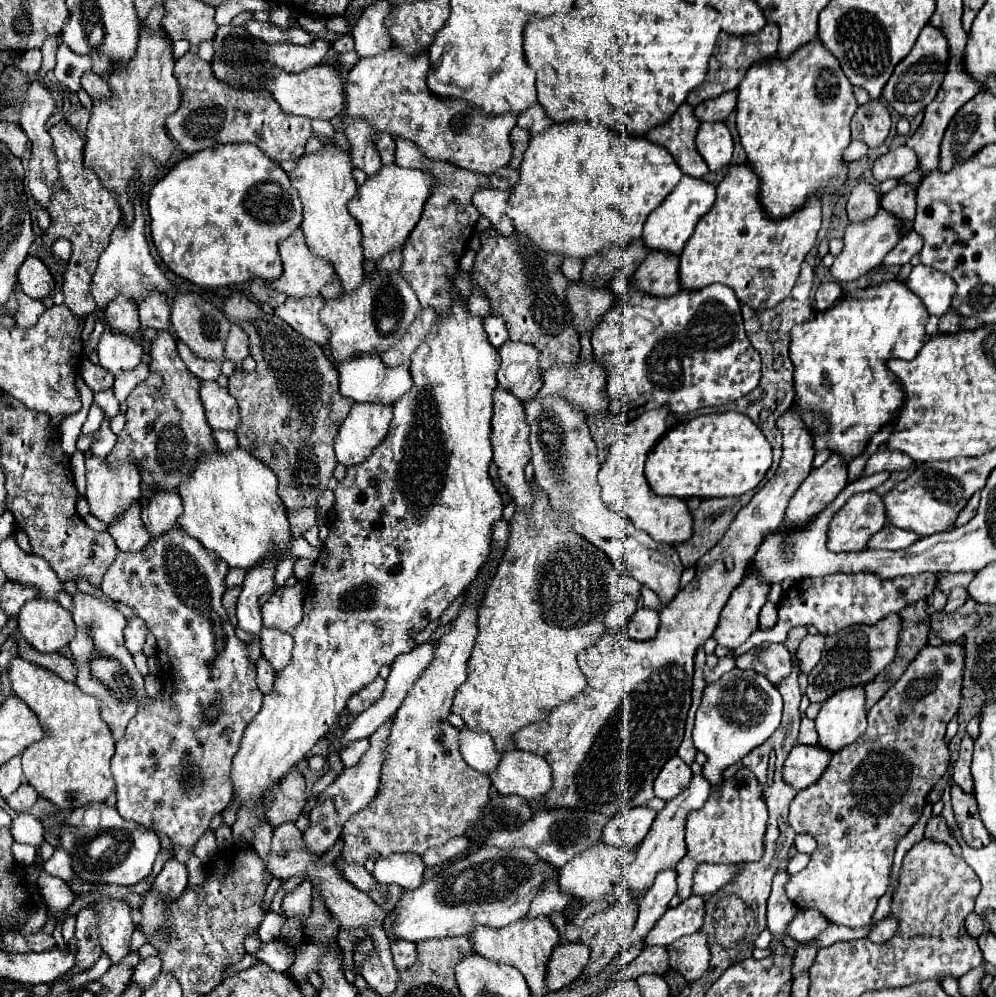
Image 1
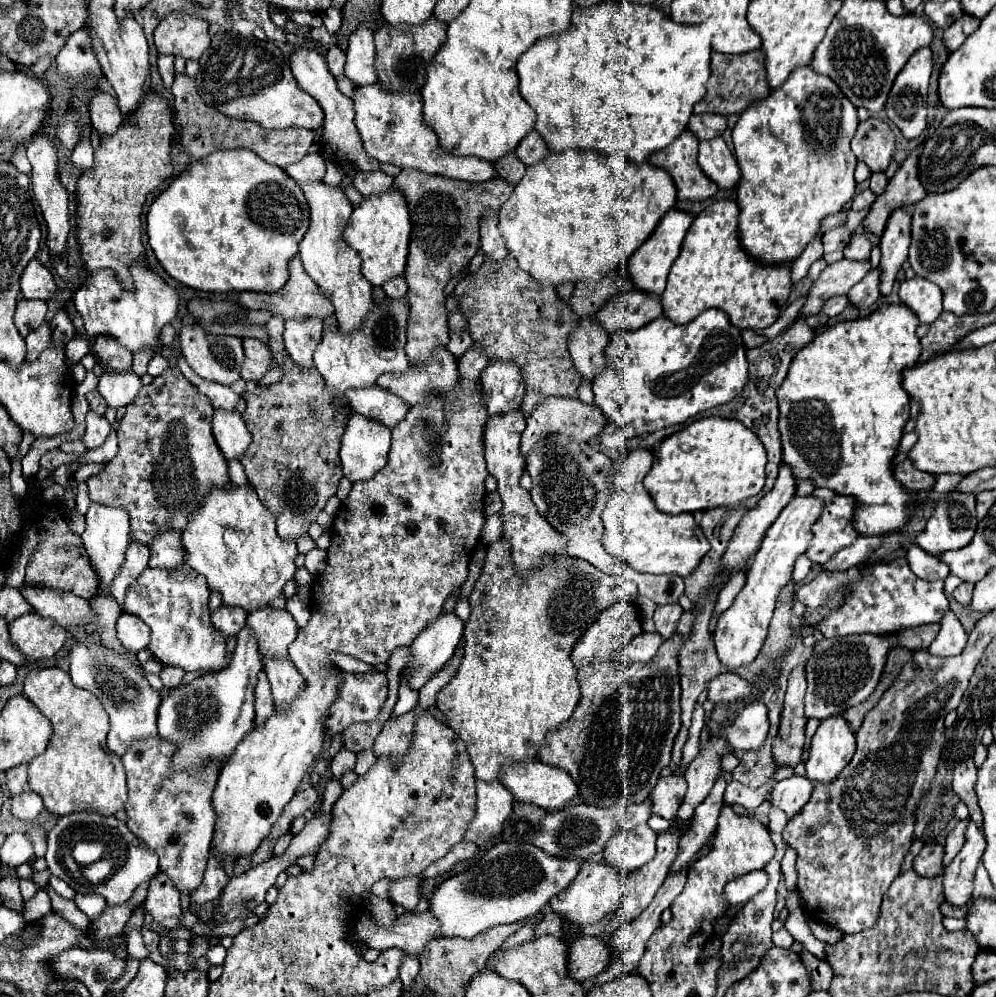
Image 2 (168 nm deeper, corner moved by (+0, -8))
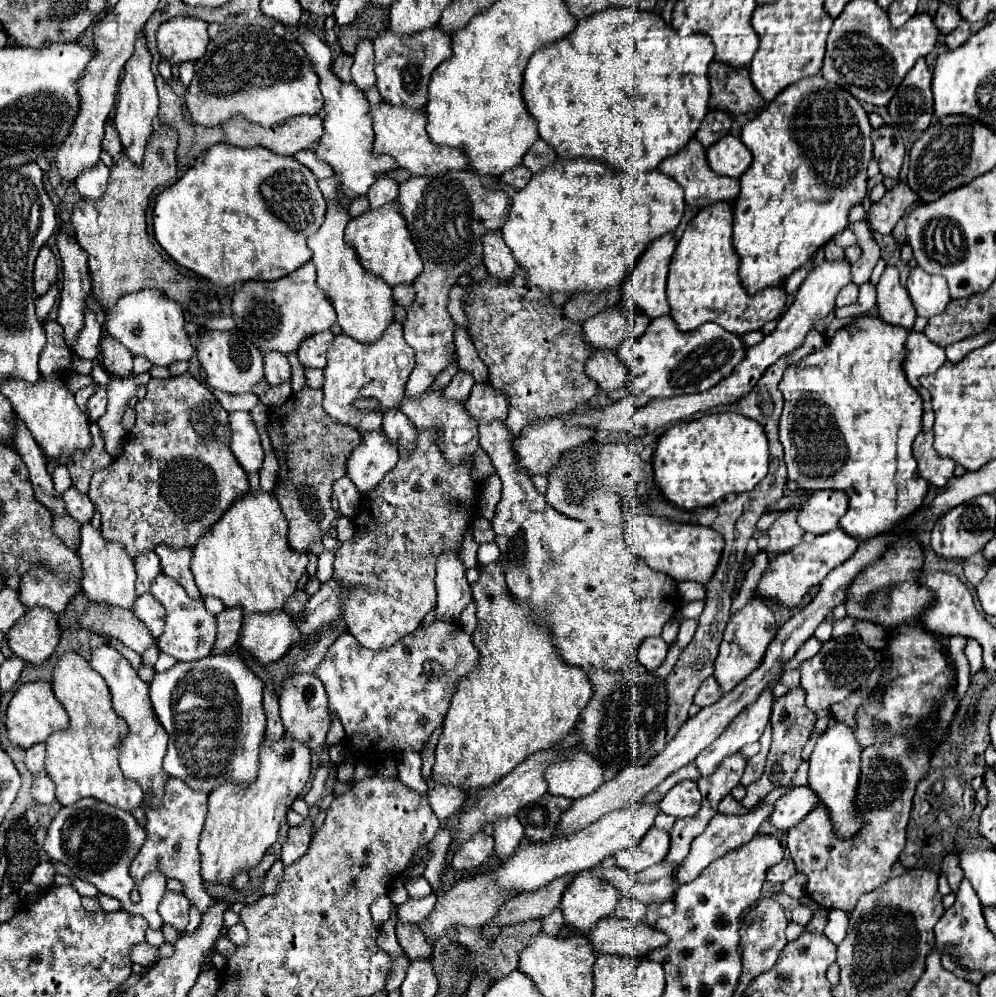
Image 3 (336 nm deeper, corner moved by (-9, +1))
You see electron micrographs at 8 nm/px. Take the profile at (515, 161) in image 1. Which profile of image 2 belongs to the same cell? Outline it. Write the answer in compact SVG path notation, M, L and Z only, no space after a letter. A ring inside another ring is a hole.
M511 151L509 155L505 155L503 159L497 161L495 173L497 173L497 177L501 177L503 181L509 181L515 187L525 175L525 165L519 161L515 151Z

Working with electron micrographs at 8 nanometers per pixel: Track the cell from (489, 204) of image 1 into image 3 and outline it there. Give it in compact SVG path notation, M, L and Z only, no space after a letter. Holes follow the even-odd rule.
M486 232L482 238L484 244L484 266L488 268L488 274L500 278L500 280L510 280L514 270L516 270L516 260L506 246L504 238L500 232Z

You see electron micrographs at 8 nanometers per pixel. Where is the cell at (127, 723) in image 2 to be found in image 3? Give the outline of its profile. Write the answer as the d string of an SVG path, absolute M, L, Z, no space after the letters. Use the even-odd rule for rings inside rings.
M104 644L104 646L94 648L90 666L106 680L106 684L112 692L114 710L128 724L128 734L126 734L126 738L122 742L122 750L120 750L120 768L128 778L138 780L144 792L148 792L148 790L154 792L152 798L148 798L148 796L144 798L144 804L146 806L156 806L162 798L164 784L170 778L162 770L162 758L166 754L168 734L162 728L162 724L158 722L158 718L154 716L154 708L152 708L152 702L150 702L150 688L148 688L146 682L140 680L140 676L132 668L132 664L112 646Z

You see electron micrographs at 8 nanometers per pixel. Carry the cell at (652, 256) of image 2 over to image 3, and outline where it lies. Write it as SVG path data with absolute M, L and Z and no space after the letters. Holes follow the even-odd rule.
M672 232L654 240L654 244L650 244L650 248L646 248L646 252L638 260L638 264L632 268L630 276L626 278L626 282L622 286L622 300L626 304L632 304L638 312L644 312L650 318L658 318L658 316L664 316L670 312L668 300L666 300L666 278L668 278L668 266L670 266L672 254L676 250L676 242L678 240L674 238Z

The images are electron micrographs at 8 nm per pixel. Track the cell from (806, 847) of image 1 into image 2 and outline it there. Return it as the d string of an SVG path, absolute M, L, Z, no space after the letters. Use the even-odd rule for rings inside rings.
M789 847L785 857L783 857L783 875L785 875L785 885L789 891L795 891L797 889L797 871L795 871L795 859L797 859L797 853Z

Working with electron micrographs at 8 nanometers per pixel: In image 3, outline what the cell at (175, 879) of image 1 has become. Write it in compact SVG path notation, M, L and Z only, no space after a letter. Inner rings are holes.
M166 890L158 906L158 912L166 924L174 926L178 932L184 932L188 924L188 908L190 908L190 900L186 900L184 894Z

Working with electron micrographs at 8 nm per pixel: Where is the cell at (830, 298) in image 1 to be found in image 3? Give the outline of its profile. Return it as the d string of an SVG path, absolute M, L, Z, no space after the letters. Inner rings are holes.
M848 284L846 288L842 288L842 292L838 292L836 306L842 308L842 306L848 306L848 304L854 304L856 298L858 298L858 286L856 284Z

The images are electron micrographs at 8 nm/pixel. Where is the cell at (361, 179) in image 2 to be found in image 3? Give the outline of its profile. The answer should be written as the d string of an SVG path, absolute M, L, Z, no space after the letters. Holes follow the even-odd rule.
M378 178L368 190L370 208L380 208L396 198L398 198L398 182L394 178Z

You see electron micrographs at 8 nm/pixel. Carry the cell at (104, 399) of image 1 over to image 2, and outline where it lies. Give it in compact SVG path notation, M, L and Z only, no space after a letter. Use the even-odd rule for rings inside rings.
M93 411L87 413L87 431L83 437L83 443L87 449L97 449L99 445L103 445L103 441L107 439L111 431L109 421L103 415L93 415Z

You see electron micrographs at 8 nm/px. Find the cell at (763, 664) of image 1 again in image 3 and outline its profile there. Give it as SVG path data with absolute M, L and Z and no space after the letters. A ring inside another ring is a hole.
M710 676L710 678L704 680L704 684L700 686L700 690L696 692L694 704L698 704L698 706L704 708L704 706L710 706L710 704L718 702L720 698L722 698L722 688L720 688L720 684L716 682L716 678Z

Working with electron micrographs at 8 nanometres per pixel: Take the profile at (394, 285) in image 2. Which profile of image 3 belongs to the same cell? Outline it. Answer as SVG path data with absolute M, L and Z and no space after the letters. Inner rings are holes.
M398 284L398 286L394 286L394 300L400 306L406 308L414 300L414 286L412 284Z

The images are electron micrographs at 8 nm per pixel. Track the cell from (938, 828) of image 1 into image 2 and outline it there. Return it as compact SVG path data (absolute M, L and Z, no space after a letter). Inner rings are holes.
M931 843L931 845L925 845L923 851L915 857L913 861L913 869L917 873L921 873L923 877L937 877L943 873L943 847L939 843Z

